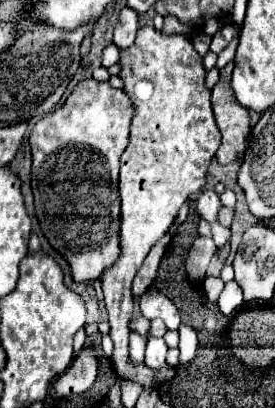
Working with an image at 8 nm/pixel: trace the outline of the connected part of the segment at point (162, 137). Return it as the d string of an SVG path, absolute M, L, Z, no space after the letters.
M141 26L135 44L119 50L117 64L121 68L119 78L133 100L135 114L131 120L129 146L121 154L121 254L113 266L103 270L101 282L109 312L109 336L115 344L111 356L115 372L121 380L131 378L143 386L151 386L159 382L155 370L145 364L133 366L129 362L129 322L133 316L131 284L151 248L173 226L179 208L193 196L205 192L207 168L219 148L221 130L215 124L211 90L205 86L207 70L203 66L203 58L183 34L165 36L153 26Z

